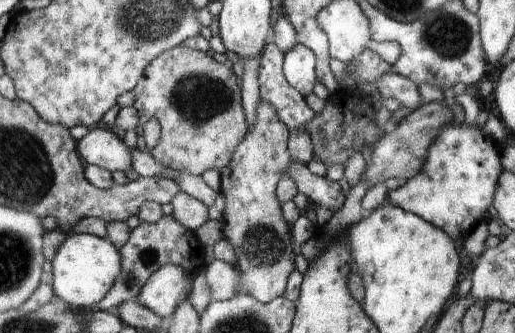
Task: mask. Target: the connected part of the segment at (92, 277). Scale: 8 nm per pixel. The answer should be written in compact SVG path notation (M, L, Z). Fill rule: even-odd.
M69 233L52 259L53 273L48 276L57 297L71 308L85 310L99 303L115 285L123 270L123 256L108 237Z

